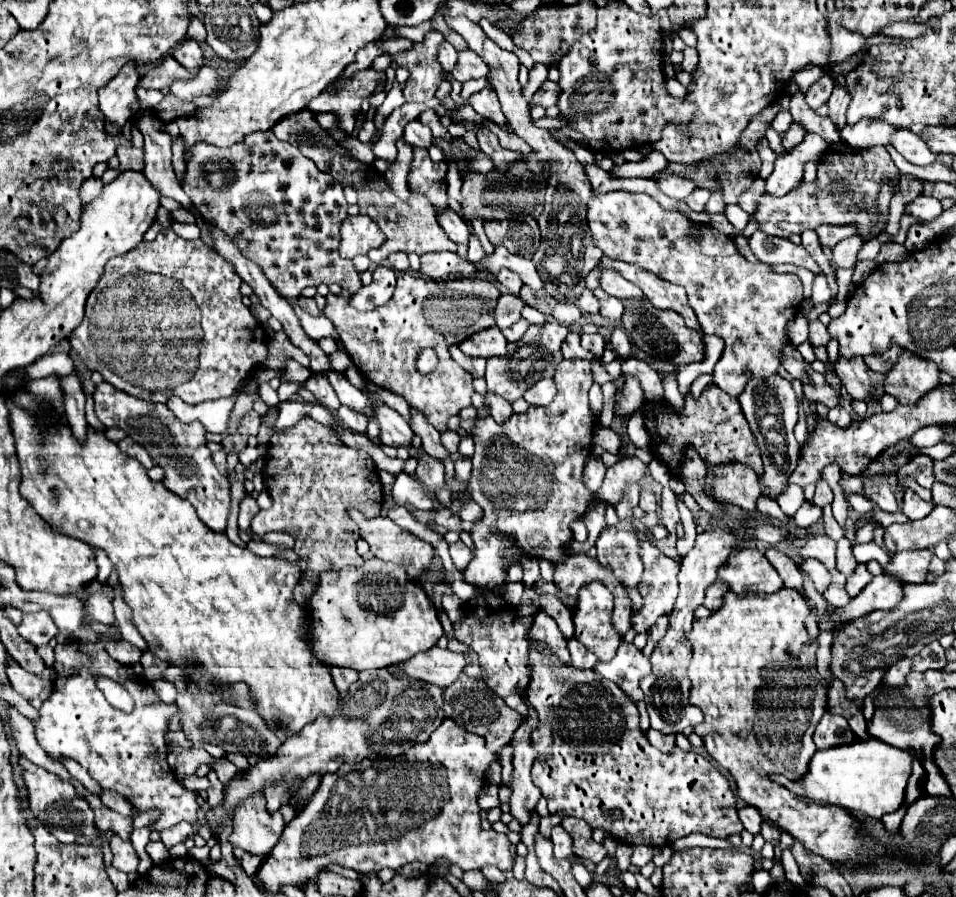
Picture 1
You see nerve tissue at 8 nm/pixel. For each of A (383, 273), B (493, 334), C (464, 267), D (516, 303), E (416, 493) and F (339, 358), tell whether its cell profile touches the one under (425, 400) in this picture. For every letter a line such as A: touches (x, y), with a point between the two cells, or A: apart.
A: touches (379, 305)
B: touches (476, 333)
C: touches (442, 280)
D: touches (494, 309)
E: apart
F: touches (348, 354)

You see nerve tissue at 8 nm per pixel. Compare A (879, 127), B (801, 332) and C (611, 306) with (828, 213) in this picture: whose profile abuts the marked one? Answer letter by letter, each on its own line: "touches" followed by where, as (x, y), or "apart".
A: touches (861, 147)
B: apart
C: apart

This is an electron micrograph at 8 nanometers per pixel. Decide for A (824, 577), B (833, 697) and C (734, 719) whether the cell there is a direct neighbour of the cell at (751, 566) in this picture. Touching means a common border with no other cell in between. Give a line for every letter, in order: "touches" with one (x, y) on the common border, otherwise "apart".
A: apart
B: apart
C: touches (755, 592)

